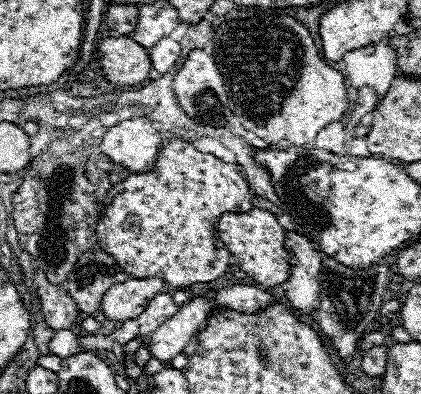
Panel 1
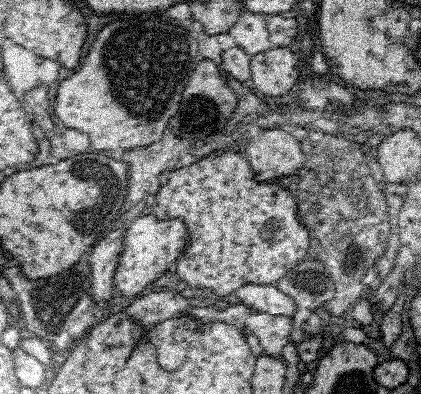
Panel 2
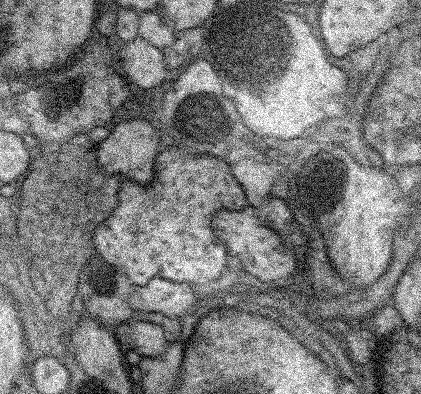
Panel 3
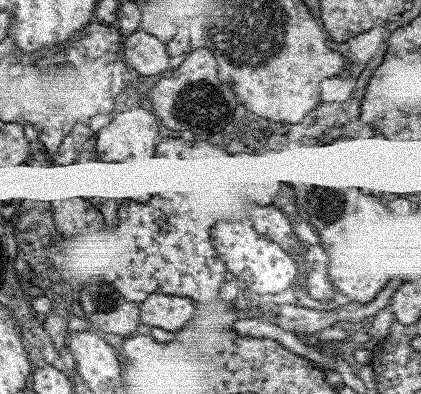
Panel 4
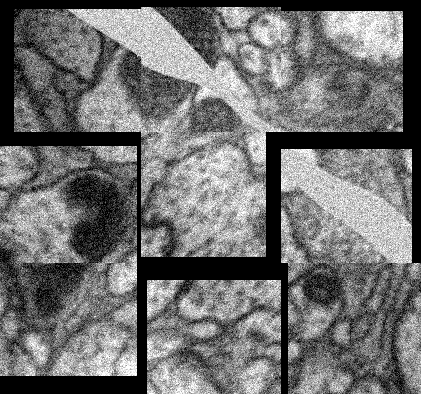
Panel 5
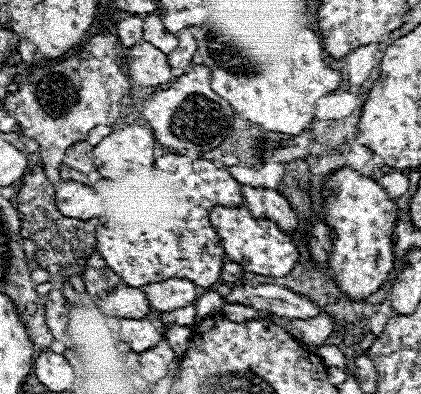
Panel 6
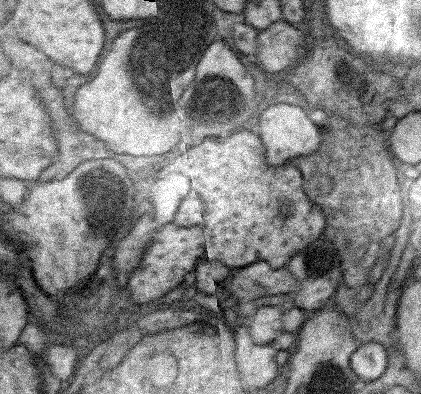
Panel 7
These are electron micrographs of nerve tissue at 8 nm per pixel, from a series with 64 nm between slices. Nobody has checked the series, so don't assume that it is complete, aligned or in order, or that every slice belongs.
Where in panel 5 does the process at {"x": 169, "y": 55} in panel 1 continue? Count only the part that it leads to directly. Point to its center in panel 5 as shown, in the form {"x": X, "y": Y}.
{"x": 252, "y": 58}

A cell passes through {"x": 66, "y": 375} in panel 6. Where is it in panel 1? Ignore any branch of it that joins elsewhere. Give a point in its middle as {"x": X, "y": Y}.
{"x": 40, "y": 383}

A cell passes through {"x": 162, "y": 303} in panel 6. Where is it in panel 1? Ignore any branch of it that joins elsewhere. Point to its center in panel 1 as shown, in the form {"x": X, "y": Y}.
{"x": 123, "y": 301}

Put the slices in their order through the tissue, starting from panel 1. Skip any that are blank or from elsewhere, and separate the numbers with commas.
1, 2, 5, 7, 3, 4, 6

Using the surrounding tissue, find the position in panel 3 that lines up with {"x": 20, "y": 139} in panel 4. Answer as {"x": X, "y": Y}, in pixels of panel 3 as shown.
{"x": 20, "y": 149}

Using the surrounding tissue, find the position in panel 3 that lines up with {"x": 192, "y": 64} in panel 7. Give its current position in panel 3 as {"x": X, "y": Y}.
{"x": 226, "y": 80}

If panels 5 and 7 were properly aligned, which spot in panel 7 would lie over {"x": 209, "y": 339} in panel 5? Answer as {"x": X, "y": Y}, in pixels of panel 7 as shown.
{"x": 220, "y": 281}

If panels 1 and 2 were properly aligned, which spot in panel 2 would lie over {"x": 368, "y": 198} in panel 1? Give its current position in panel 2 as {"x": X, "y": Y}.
{"x": 37, "y": 206}

